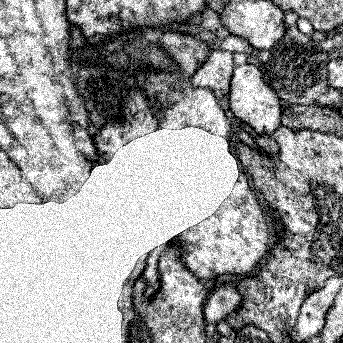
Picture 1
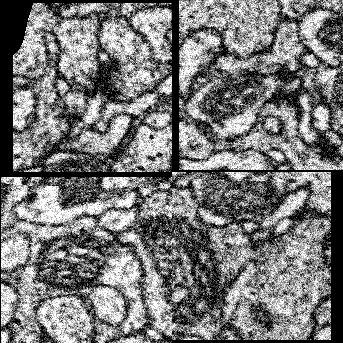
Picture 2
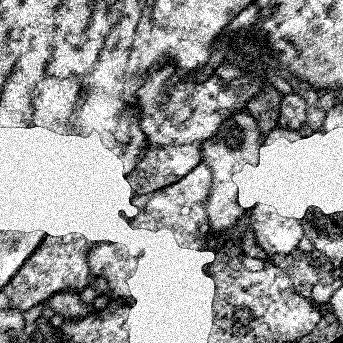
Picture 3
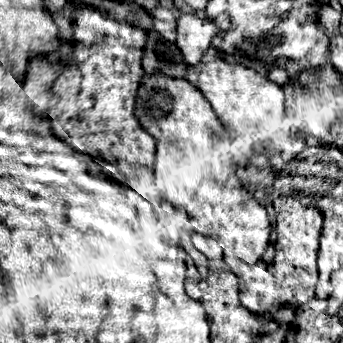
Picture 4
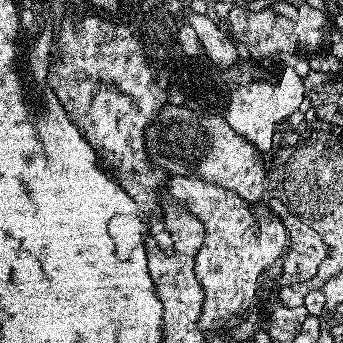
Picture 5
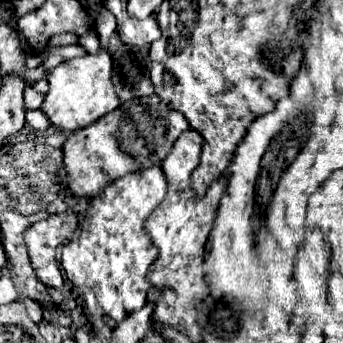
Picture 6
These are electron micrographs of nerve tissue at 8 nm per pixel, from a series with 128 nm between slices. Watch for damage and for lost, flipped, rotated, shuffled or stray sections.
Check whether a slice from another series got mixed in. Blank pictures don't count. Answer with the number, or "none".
2

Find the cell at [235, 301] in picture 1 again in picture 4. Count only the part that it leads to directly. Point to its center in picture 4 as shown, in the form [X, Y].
[272, 342]

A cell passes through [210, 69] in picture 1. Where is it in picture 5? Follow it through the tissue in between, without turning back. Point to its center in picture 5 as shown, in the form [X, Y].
[218, 48]

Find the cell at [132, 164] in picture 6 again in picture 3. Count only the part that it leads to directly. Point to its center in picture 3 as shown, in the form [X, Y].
[235, 153]

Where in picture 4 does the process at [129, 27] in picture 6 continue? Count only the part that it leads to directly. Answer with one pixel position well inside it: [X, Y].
[163, 21]

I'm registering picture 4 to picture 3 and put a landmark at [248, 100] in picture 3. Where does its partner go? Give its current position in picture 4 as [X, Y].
[129, 58]

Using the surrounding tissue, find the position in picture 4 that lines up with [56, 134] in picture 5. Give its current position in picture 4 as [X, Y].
[58, 150]

